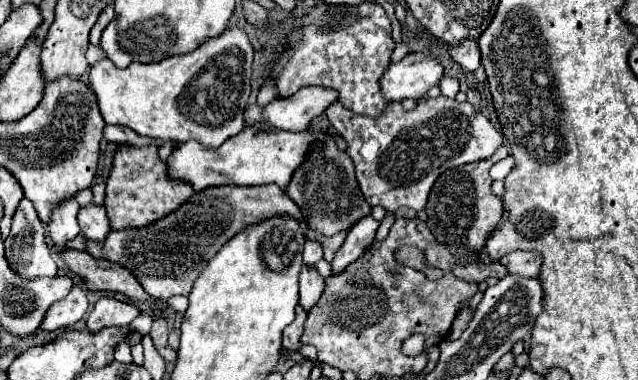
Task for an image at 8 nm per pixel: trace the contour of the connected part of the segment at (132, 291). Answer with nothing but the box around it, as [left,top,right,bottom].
[61,249,151,303]

